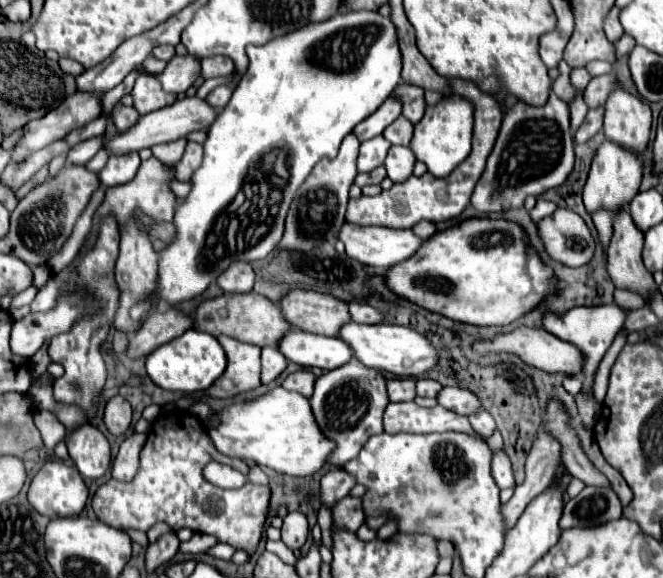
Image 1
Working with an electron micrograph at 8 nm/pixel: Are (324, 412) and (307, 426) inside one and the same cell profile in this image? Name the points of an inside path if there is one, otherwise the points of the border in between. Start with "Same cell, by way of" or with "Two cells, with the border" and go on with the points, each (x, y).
Two cells, with the border (310, 398), (310, 404), (319, 427), (331, 441), (336, 443), (336, 449), (331, 453), (328, 462)

